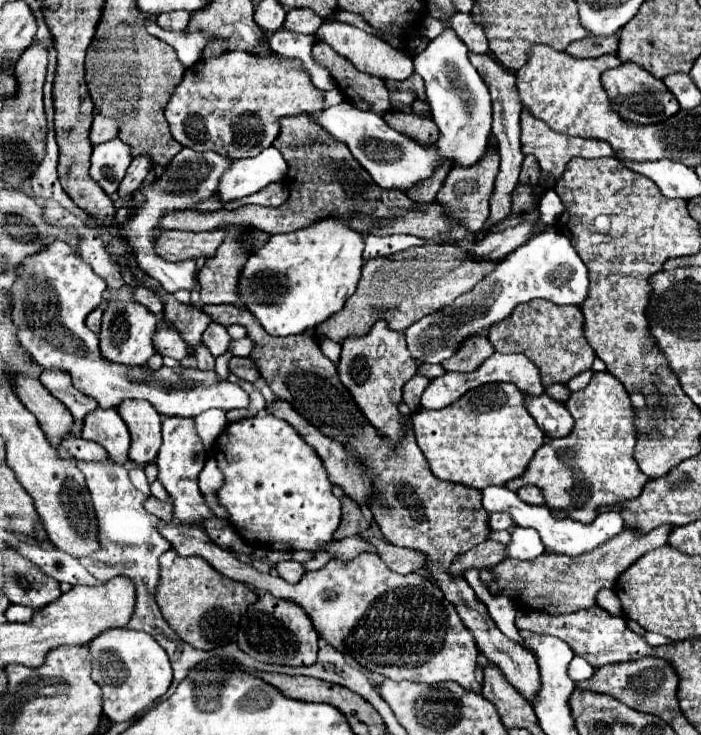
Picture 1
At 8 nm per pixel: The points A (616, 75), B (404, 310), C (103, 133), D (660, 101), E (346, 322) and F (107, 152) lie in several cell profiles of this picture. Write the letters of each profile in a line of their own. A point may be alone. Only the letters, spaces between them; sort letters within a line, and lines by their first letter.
A D
B E
C
F

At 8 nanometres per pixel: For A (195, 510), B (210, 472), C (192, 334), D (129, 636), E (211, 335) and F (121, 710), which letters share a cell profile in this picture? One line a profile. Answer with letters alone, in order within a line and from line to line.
A
B
C
D F
E

